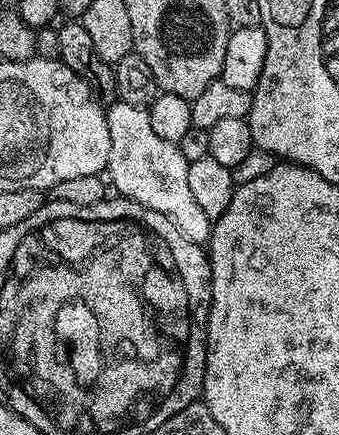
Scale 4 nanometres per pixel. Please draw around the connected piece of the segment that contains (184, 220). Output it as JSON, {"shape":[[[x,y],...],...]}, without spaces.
{"shape":[[[117,99],[106,108],[106,126],[110,130],[110,158],[107,179],[125,200],[137,200],[142,206],[170,218],[190,242],[204,246],[212,239],[214,221],[198,207],[190,190],[189,163],[177,145],[158,138],[150,126],[147,107],[130,106]]]}

